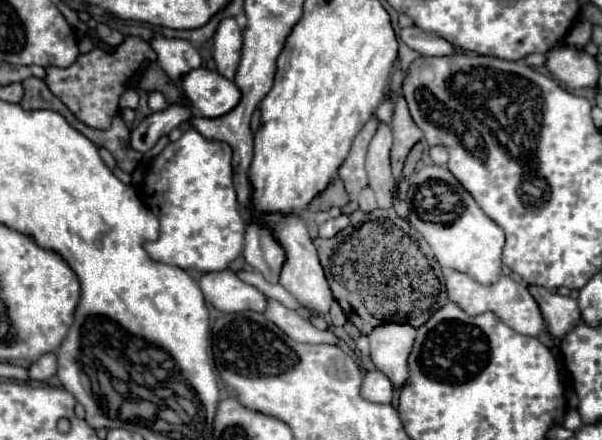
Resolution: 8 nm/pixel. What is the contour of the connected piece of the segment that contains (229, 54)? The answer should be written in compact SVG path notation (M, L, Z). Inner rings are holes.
M223 18L213 34L213 60L217 64L217 72L227 80L233 80L237 72L241 60L241 44L243 34L235 18Z

